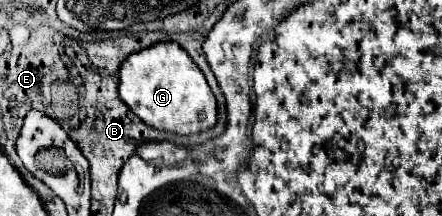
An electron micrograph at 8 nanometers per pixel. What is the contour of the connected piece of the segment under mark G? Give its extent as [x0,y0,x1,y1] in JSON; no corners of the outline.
[119,43,217,135]

